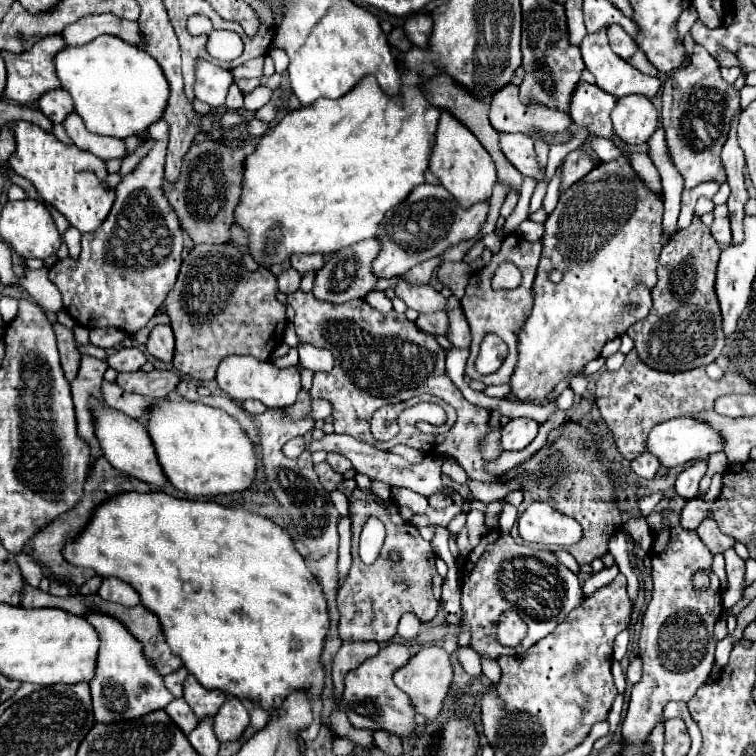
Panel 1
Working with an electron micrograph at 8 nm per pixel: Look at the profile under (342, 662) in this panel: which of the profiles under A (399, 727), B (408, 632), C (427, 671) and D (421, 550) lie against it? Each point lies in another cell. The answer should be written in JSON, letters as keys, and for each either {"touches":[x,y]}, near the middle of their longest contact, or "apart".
{"A":{"touches":[354,668]},"B":"apart","C":"apart","D":{"touches":[362,641]}}

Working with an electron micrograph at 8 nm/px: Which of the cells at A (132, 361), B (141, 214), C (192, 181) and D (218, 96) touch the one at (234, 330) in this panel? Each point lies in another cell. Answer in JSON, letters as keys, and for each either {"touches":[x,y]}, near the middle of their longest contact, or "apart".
{"A":"apart","B":{"touches":[173,284]},"C":{"touches":[211,243]},"D":"apart"}

